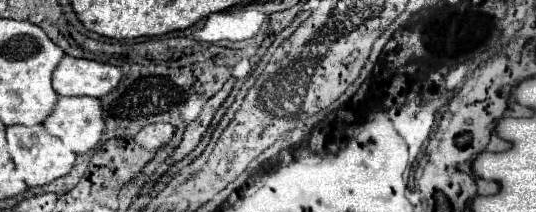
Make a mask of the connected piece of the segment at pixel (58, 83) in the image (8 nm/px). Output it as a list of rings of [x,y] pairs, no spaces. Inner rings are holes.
[[[64,55],[52,73],[52,87],[58,95],[104,97],[120,77],[122,71],[114,65]]]

